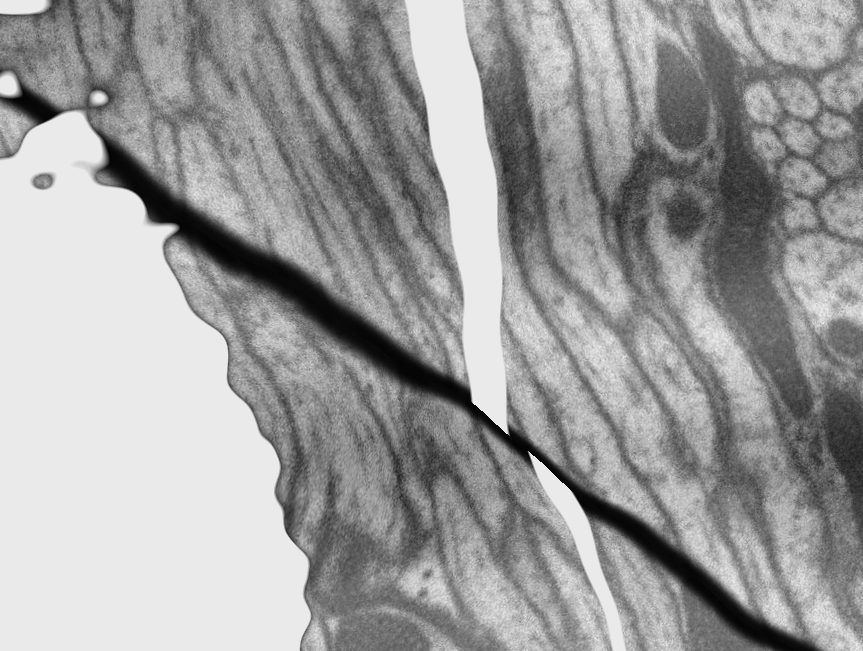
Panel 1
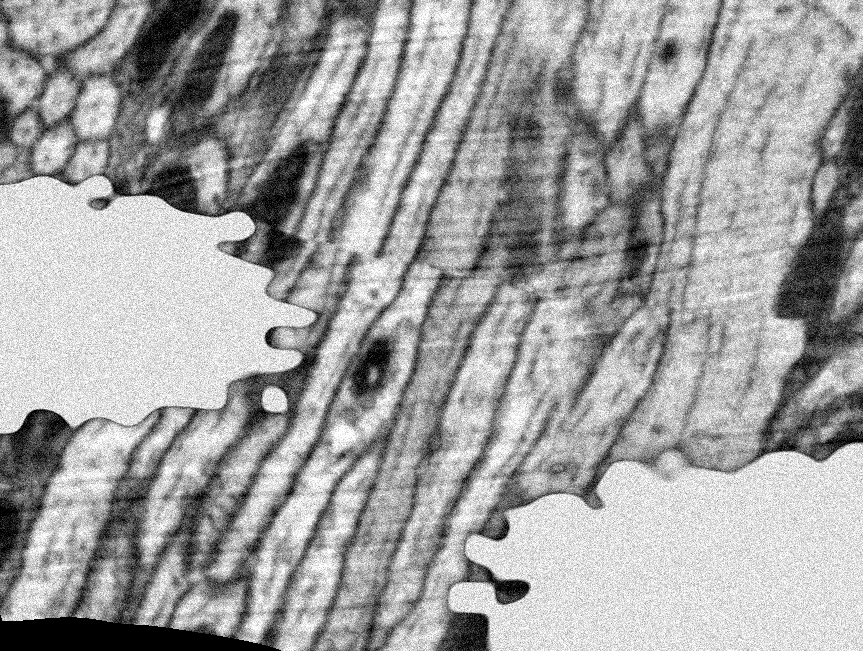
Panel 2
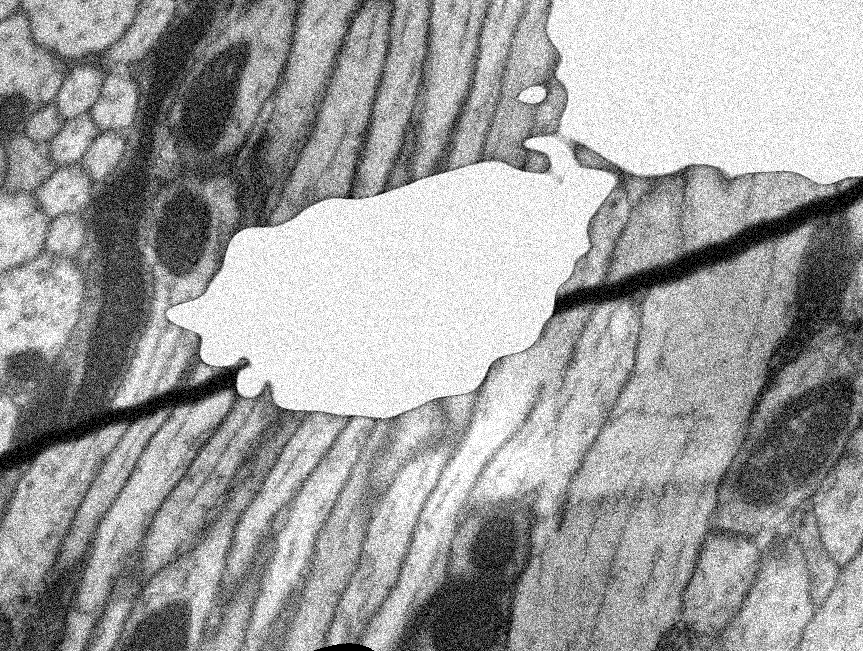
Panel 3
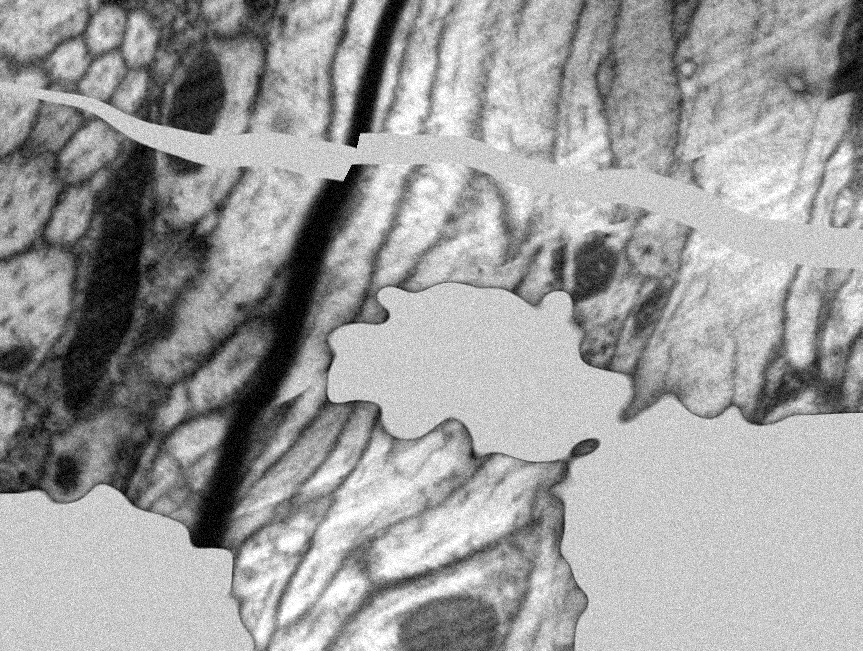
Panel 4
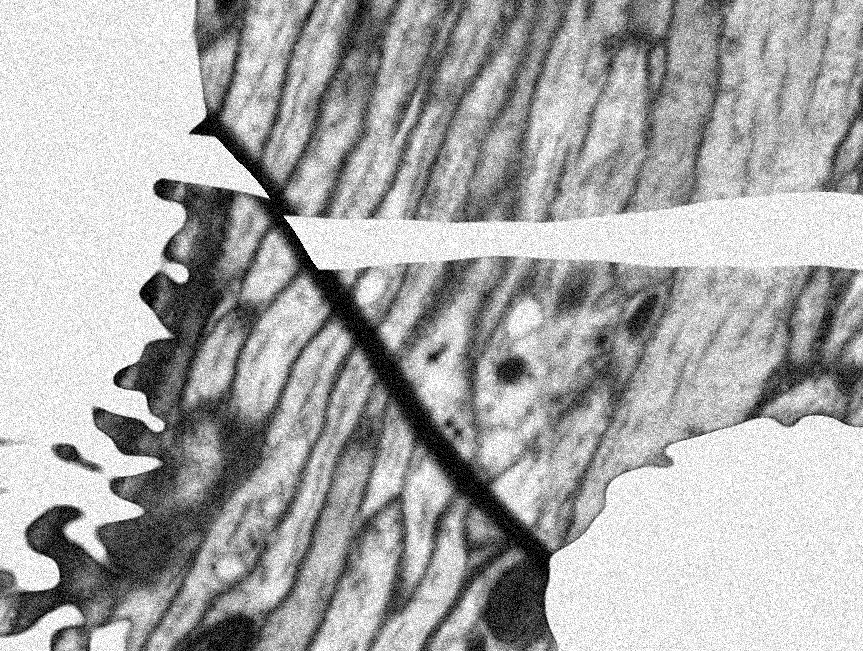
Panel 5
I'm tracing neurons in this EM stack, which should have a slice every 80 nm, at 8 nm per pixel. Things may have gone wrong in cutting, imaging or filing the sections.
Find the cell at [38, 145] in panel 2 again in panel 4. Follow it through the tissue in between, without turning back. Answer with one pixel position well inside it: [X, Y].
[95, 87]

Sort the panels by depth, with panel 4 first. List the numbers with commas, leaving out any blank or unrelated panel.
4, 5, 1, 3, 2

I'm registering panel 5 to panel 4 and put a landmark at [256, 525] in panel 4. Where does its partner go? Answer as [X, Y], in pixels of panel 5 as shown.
[350, 519]

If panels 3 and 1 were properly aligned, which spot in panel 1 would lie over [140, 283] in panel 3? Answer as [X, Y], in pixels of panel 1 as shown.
[727, 261]

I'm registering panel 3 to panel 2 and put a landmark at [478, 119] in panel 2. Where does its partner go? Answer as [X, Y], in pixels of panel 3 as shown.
[492, 137]

